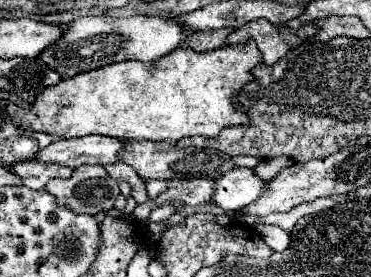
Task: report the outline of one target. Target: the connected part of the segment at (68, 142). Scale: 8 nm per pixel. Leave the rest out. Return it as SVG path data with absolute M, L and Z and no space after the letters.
M87 135L61 139L41 149L35 159L53 161L59 165L69 165L71 169L87 163L87 165L105 165L117 161L117 151L121 149L121 141L103 135Z

